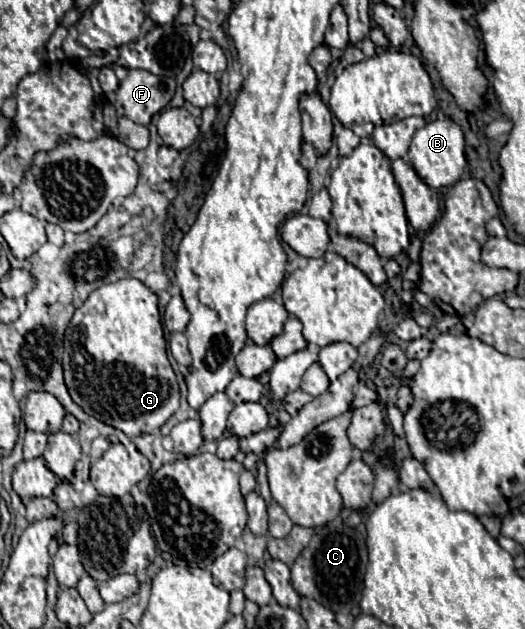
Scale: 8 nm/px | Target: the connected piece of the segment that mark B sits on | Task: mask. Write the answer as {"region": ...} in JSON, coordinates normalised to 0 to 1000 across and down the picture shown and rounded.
{"region":[[[830,189],[830,192],[811,196],[785,218],[785,231],[781,231],[781,240],[777,240],[777,256],[792,269],[796,281],[811,294],[819,294],[823,300],[865,294],[890,264],[884,211],[880,211],[876,199],[869,199],[861,189],[846,189],[846,192]]]}

